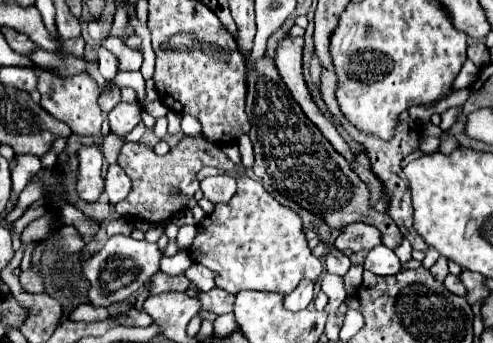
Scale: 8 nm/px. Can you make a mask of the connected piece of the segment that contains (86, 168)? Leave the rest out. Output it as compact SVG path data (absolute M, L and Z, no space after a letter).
M82 146L78 152L78 162L78 194L86 202L96 202L104 190L104 178L100 174L104 156L96 146Z

